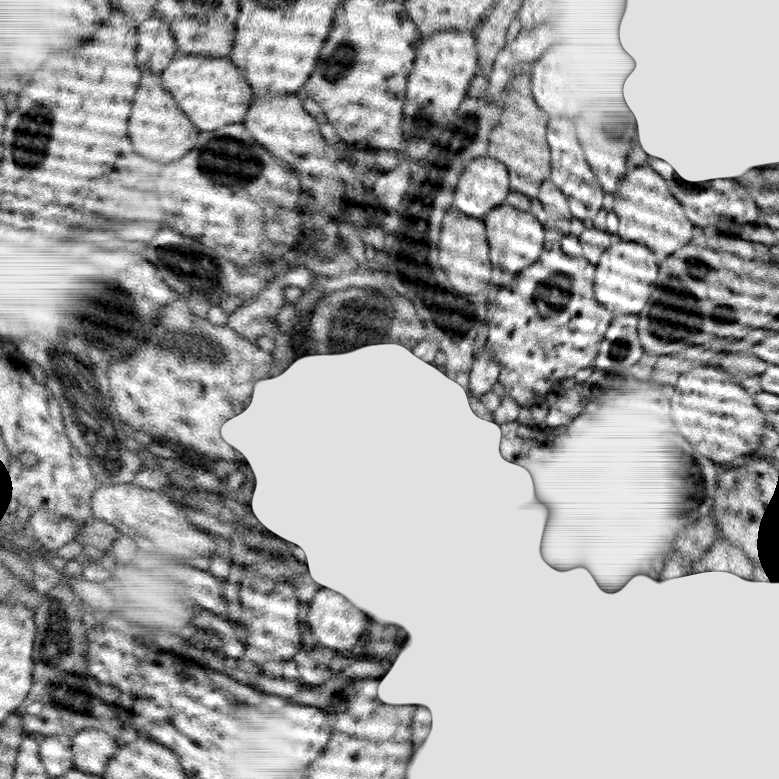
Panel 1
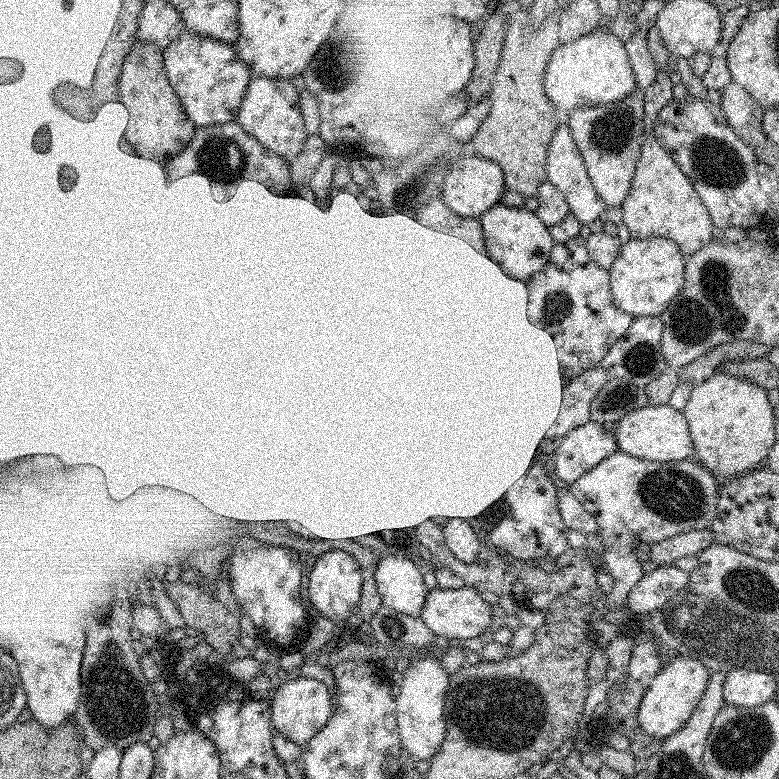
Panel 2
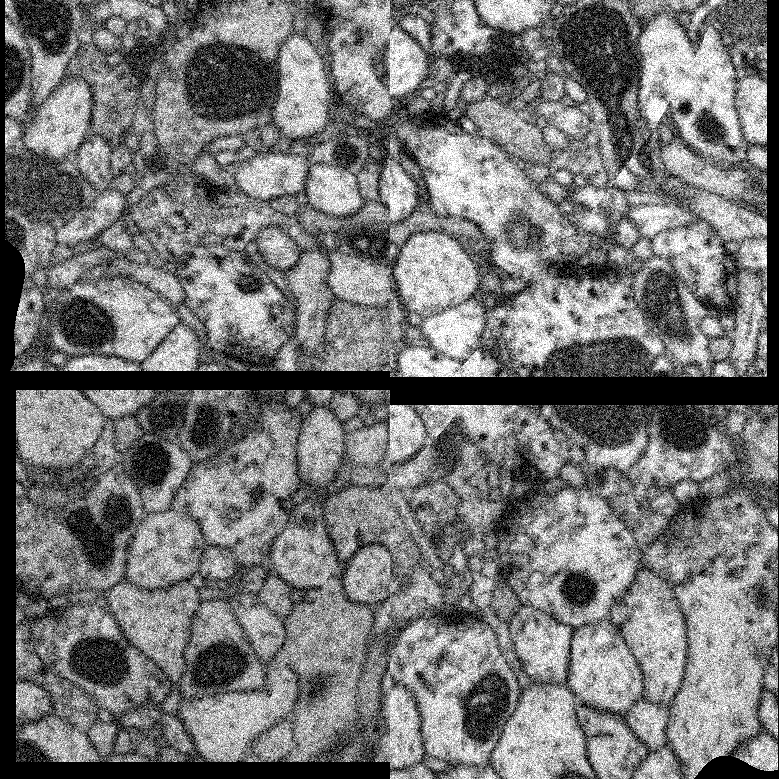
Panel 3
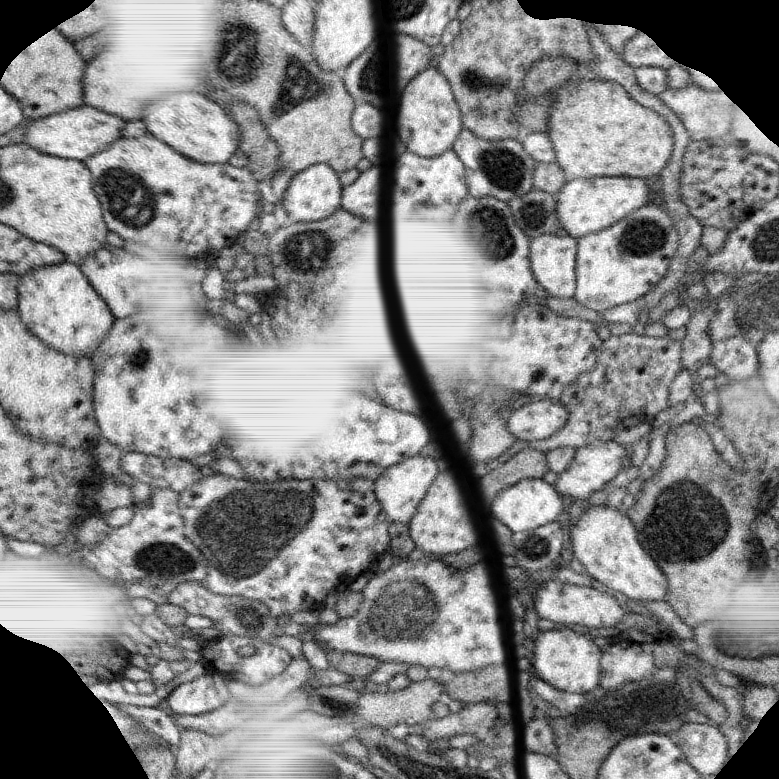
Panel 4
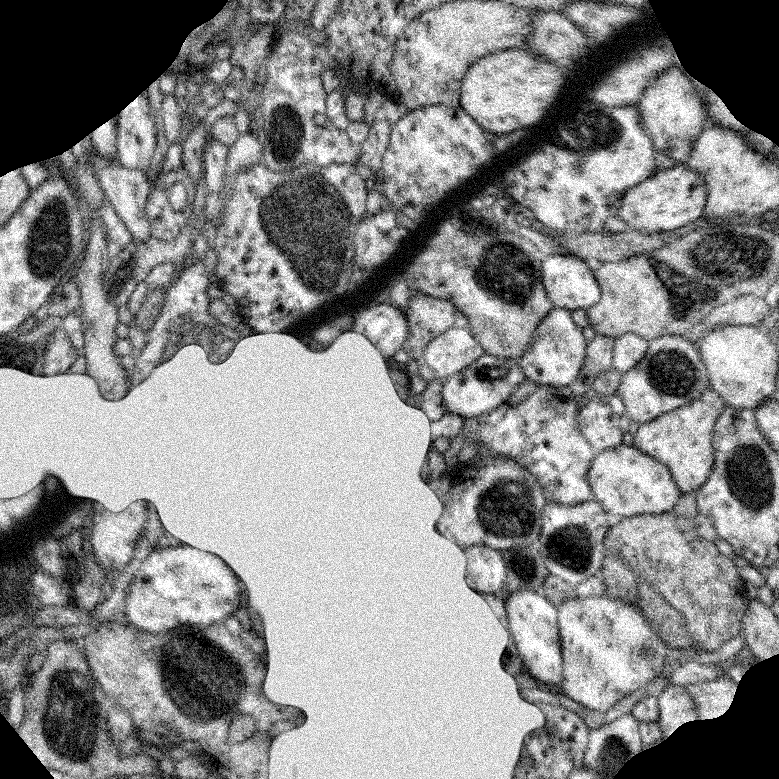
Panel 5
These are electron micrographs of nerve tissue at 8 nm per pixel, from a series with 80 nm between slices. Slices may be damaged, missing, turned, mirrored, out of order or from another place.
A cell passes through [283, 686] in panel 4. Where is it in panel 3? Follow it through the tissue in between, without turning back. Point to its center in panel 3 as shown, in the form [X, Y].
[650, 218]

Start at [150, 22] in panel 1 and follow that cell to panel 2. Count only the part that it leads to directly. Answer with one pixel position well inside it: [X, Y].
[160, 25]

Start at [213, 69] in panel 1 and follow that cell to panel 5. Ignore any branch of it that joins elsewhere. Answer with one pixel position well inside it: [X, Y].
[518, 89]

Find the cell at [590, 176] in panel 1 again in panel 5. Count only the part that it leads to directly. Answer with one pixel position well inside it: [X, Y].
[628, 351]

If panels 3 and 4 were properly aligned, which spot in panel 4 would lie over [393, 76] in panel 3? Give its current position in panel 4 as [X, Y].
[559, 654]

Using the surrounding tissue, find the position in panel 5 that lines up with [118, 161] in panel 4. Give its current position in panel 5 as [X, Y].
[624, 133]

